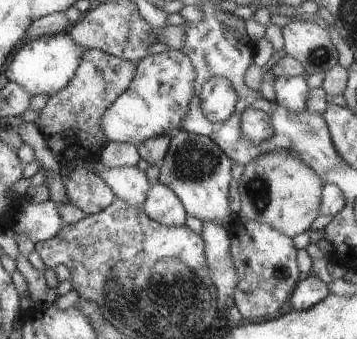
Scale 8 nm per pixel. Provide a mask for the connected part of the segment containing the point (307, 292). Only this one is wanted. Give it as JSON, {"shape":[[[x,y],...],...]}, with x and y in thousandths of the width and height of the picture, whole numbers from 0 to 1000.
{"shape":[[[849,811],[829,832],[821,861],[812,867],[812,912],[824,917],[857,917],[894,888],[902,888],[919,867],[919,838],[888,814]]]}

